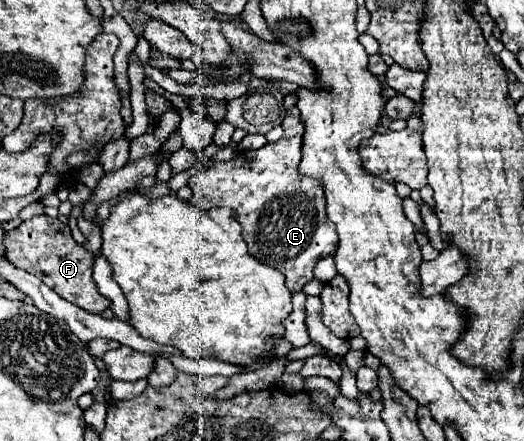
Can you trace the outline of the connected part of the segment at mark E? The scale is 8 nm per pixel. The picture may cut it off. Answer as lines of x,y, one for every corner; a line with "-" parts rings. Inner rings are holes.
298,107
286,111
281,123
284,135
278,143
266,143
262,149
250,151
250,159
242,167
236,159
228,163
210,165
206,171
192,179
194,195
192,205
196,209
228,207
236,213
236,221
242,225
242,237
248,251
272,265
288,265
290,291
300,291
310,279
314,265
336,251
338,235
334,223
328,221
322,193
322,181
302,181
298,175
298,163
302,159
302,119

